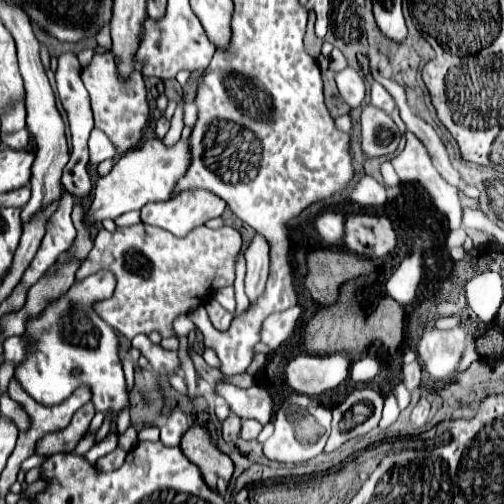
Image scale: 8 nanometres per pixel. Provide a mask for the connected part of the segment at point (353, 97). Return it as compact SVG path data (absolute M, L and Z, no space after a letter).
M347 67L343 71L339 71L335 75L335 81L337 81L337 87L339 87L339 93L343 95L343 99L355 109L363 103L365 99L365 83L361 79L361 75L353 69L353 67Z

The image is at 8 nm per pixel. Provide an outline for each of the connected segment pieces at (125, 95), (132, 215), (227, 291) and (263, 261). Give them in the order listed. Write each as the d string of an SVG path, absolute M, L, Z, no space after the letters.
M95 53L89 67L81 71L81 79L91 95L91 109L95 117L95 127L99 127L107 137L117 145L119 153L129 151L129 147L135 147L141 139L141 131L147 125L149 119L149 103L145 97L145 83L143 75L136 70L125 82L117 75L113 53Z
M129 211L129 213L123 213L121 217L115 219L115 225L117 227L131 227L131 225L137 225L141 221L139 217L139 211Z
M225 287L223 291L215 293L215 299L231 313L235 313L235 295L233 295L233 287Z
M259 233L253 237L249 247L245 249L245 259L247 259L245 293L253 301L263 293L263 287L269 275L269 247Z

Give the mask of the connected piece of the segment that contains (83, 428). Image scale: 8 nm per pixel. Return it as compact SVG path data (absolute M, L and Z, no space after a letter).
M93 403L83 405L71 419L71 423L55 433L47 433L43 439L37 441L35 453L41 457L51 457L55 453L69 453L77 447L77 443L85 437L85 433L89 431L91 419L95 415L95 407Z

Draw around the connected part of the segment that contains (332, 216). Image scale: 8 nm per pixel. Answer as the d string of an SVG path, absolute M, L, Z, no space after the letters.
M329 211L329 213L323 213L317 221L315 221L315 227L317 227L317 231L319 231L319 235L321 235L321 239L325 241L325 243L329 243L329 245L335 245L335 243L339 243L341 239L343 239L343 229L345 229L345 225L343 225L345 221L343 221L343 215L341 213L333 213L333 211Z

